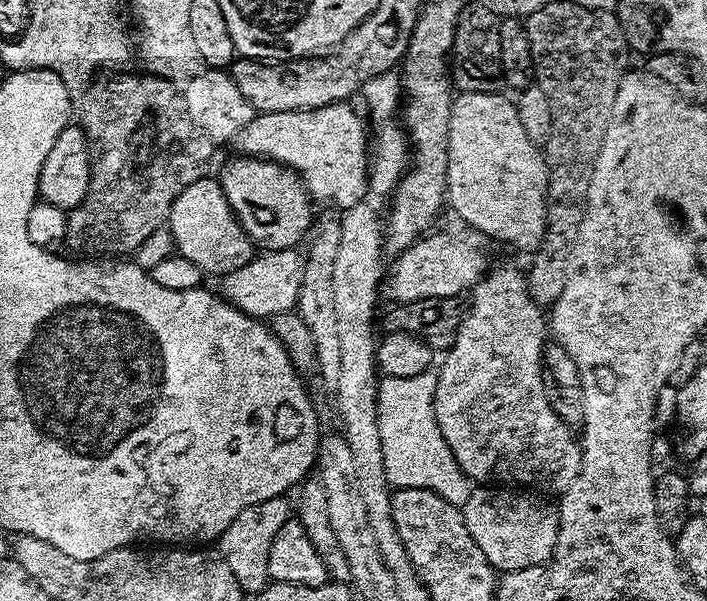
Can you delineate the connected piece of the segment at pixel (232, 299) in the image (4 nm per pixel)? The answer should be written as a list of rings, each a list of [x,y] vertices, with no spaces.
[[[284,248],[282,251],[274,252],[263,251],[255,255],[246,266],[221,277],[220,294],[228,303],[253,319],[266,320],[278,314],[285,314],[296,305],[304,273],[303,257],[303,253],[296,248]]]

